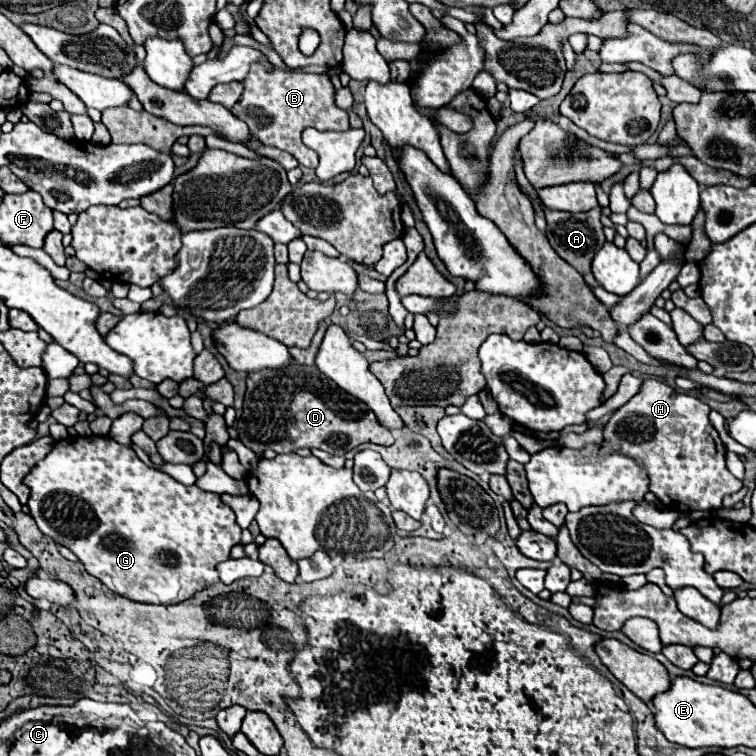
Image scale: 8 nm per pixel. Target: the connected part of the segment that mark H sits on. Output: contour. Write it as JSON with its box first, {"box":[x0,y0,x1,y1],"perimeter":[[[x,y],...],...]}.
{"box":[604,379,742,511],"perimeter":[[[644,379],[642,391],[622,405],[604,427],[604,439],[640,461],[650,475],[650,491],[672,511],[720,509],[722,497],[742,487],[726,469],[726,447],[708,419],[710,407],[694,395],[678,393],[658,379]]]}

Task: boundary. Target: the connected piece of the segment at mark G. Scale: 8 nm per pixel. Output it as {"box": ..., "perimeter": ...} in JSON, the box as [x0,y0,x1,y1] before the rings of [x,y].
{"box":[22,437,242,605],"perimeter":[[[66,437],[62,441],[56,441],[54,447],[50,449],[50,453],[32,467],[32,471],[22,479],[22,483],[30,489],[28,507],[30,507],[30,515],[34,517],[38,529],[44,535],[48,535],[50,539],[54,539],[54,543],[68,547],[80,559],[86,573],[100,579],[116,595],[122,595],[130,601],[140,601],[140,603],[150,603],[150,605],[172,605],[172,603],[180,603],[180,601],[190,599],[194,593],[198,593],[200,589],[206,589],[208,585],[214,585],[218,581],[216,565],[220,561],[228,559],[230,549],[240,541],[240,533],[242,533],[242,529],[236,523],[234,511],[226,503],[222,503],[220,495],[202,491],[198,485],[186,487],[186,485],[178,483],[176,479],[172,479],[162,469],[158,469],[154,465],[146,465],[134,453],[132,447],[120,445],[112,437]]]}

